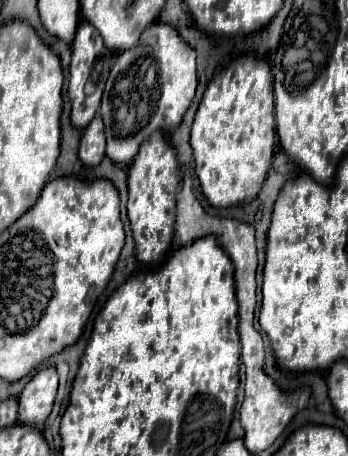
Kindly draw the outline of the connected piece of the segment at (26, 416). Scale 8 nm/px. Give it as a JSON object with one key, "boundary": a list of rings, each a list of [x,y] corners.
{"boundary":[[[53,367],[35,373],[35,377],[25,385],[23,393],[19,395],[19,423],[27,423],[37,429],[43,427],[53,409],[57,379],[59,377]]]}

